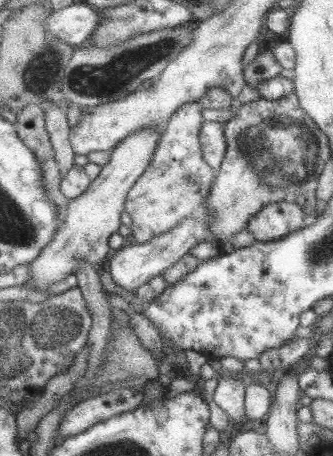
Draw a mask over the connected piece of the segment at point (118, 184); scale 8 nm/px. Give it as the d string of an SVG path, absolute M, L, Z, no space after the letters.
M146 127L126 135L110 150L110 158L101 167L98 176L90 182L78 198L69 202L65 221L58 229L54 240L36 260L33 260L31 278L26 288L46 293L48 284L64 280L68 274L75 274L75 268L80 261L98 266L107 260L112 253L107 243L108 236L117 232L120 226L120 214L125 210L126 195L145 173L160 135L161 131Z

